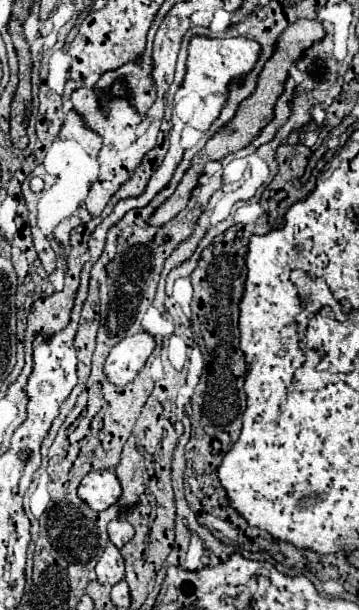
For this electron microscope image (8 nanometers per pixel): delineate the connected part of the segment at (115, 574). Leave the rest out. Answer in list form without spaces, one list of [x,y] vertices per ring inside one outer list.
[[[108,544],[102,558],[98,560],[96,576],[100,584],[116,584],[124,578],[124,558],[114,544]]]

